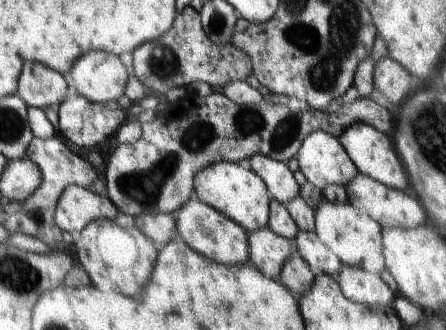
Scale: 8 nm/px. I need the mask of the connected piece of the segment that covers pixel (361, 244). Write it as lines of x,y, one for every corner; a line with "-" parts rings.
324,197
317,206
315,214
315,233
319,240
346,266
355,266
368,274
381,275
385,267
382,246
382,227
377,220
361,209
354,208
349,203
333,203

